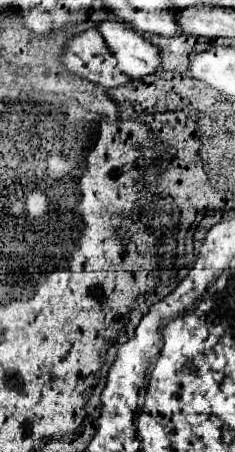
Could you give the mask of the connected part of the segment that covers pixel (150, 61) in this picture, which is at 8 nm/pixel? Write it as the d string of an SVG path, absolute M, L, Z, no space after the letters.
M96 22L94 28L102 34L110 54L118 62L118 70L130 74L132 78L140 78L156 72L160 66L158 48L142 38L140 32L126 28L120 22Z

